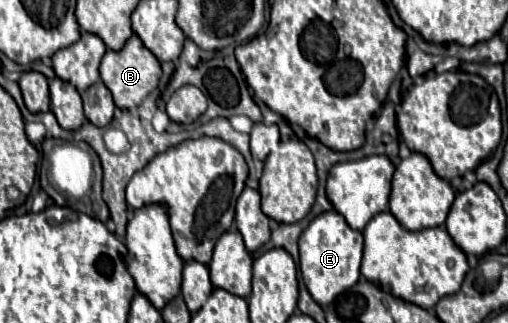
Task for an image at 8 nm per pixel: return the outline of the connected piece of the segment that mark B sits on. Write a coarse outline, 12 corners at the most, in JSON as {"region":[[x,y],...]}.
{"region":[[136,34],[106,50],[100,78],[136,110],[158,86],[158,58]]}

